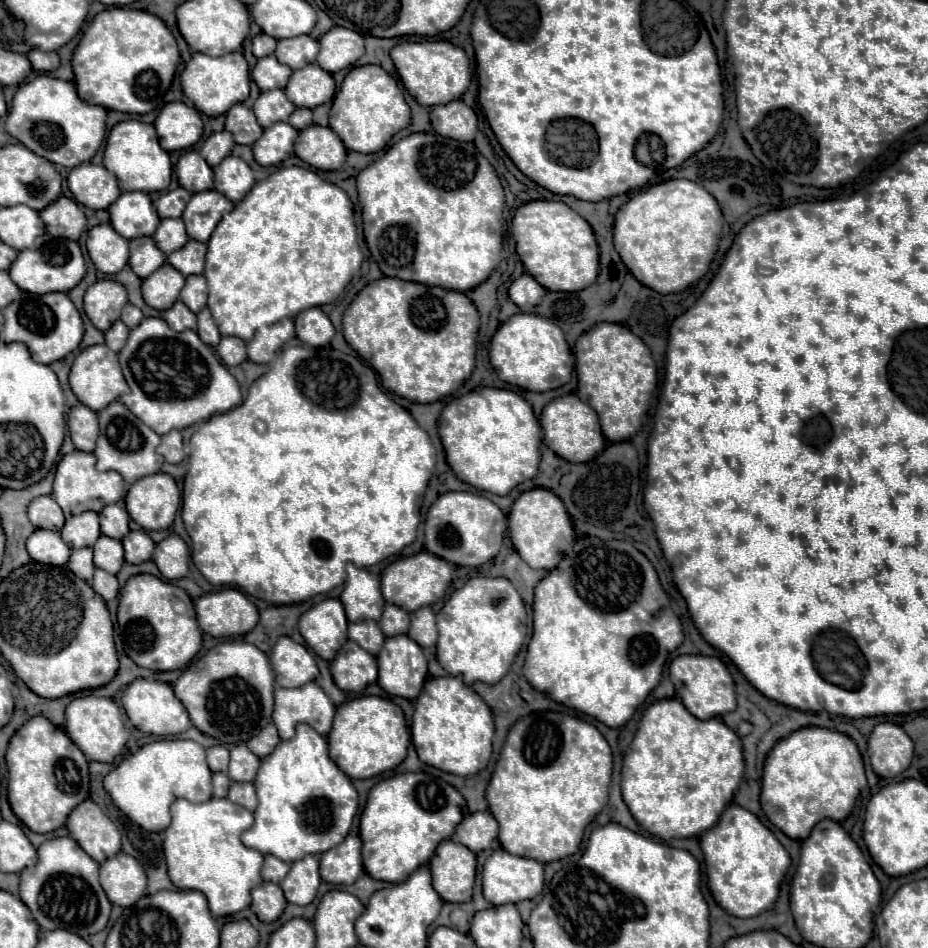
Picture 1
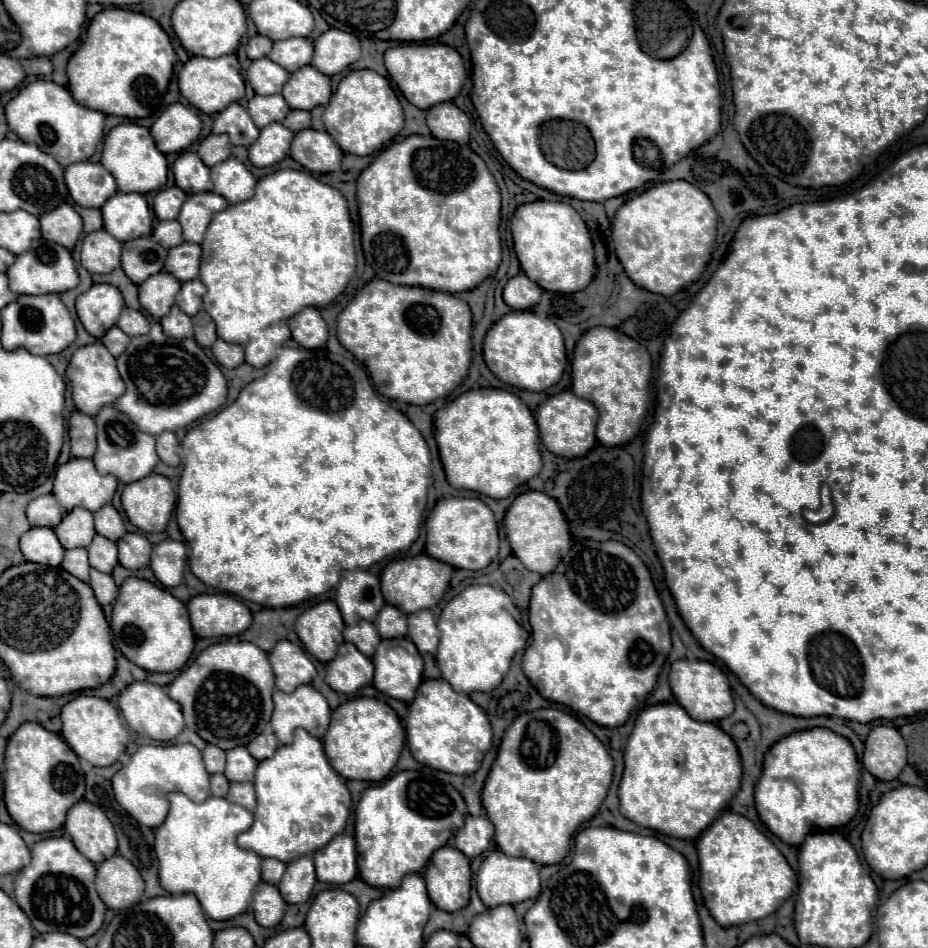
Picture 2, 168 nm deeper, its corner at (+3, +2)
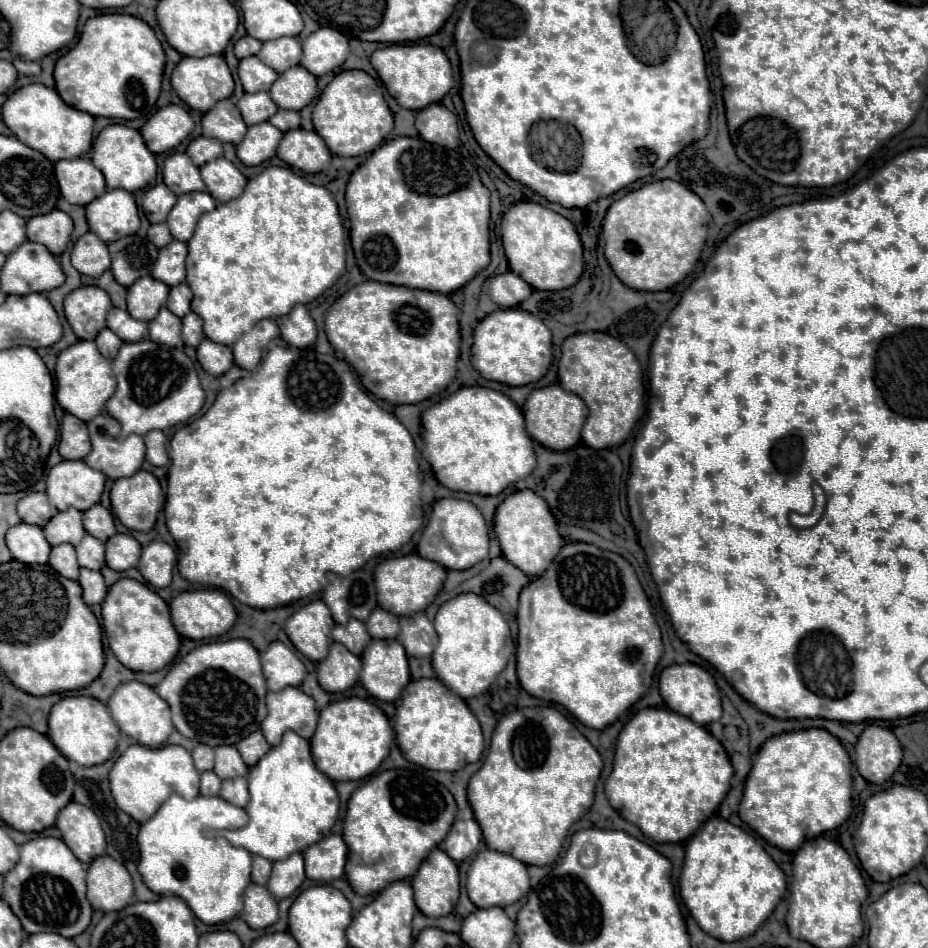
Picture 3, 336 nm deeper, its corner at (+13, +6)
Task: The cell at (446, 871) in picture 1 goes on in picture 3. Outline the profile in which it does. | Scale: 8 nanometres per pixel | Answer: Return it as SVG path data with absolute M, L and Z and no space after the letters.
M439 848L419 866L411 880L417 908L431 918L447 916L459 900L457 864Z

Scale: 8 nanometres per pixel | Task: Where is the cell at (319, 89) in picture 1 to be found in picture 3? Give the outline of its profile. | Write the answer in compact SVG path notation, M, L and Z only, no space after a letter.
M293 66L279 74L277 82L271 86L269 96L283 110L301 110L317 94L317 78L309 74L303 66Z

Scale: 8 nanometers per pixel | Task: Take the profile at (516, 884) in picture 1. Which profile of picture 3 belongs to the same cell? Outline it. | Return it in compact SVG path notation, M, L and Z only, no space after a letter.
M483 850L479 852L467 872L467 894L469 900L477 908L489 908L489 906L509 906L519 902L521 898L527 896L529 892L529 876L527 876L527 866L519 862L517 858L509 854L501 854L495 850Z

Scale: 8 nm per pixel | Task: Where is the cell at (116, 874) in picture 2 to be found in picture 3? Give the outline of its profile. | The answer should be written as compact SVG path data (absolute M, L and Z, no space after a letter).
M107 854L95 858L87 868L87 898L95 910L123 910L133 902L133 882L127 868Z

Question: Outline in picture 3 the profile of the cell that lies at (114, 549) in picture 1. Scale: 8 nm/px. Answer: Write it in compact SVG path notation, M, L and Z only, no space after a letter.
M85 534L85 538L77 546L77 560L83 568L101 570L101 566L105 564L105 544L91 534Z

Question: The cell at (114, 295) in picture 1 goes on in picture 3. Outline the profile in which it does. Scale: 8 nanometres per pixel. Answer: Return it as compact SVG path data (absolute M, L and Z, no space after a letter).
M81 286L65 296L65 316L79 340L95 340L105 328L111 298L97 286Z

